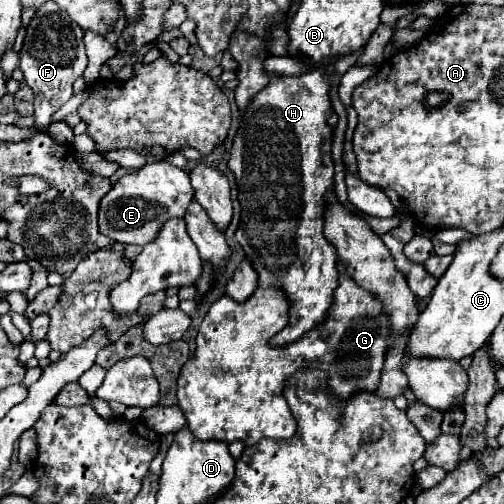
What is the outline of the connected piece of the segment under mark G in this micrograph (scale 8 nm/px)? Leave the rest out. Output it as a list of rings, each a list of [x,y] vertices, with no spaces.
[[[344,262],[340,264],[340,286],[334,292],[332,308],[322,326],[316,326],[300,340],[286,346],[270,346],[270,338],[280,332],[288,324],[290,302],[280,288],[258,288],[248,300],[236,302],[230,296],[218,298],[208,314],[204,316],[198,336],[196,336],[196,352],[182,366],[178,378],[178,406],[186,416],[188,428],[194,432],[198,440],[220,440],[234,442],[242,440],[246,446],[258,444],[262,438],[292,438],[296,432],[296,420],[284,400],[284,388],[288,378],[302,368],[318,368],[328,374],[326,384],[334,396],[340,400],[348,400],[358,392],[376,392],[380,384],[380,374],[384,368],[384,354],[388,350],[390,336],[390,320],[384,304],[372,296],[372,292],[362,290],[346,272]]]

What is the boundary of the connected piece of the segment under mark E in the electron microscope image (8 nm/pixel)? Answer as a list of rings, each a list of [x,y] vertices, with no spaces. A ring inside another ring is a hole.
[[[156,162],[122,176],[112,190],[100,200],[98,210],[98,230],[120,244],[140,244],[146,246],[154,240],[160,226],[168,218],[182,218],[194,200],[194,188],[184,170],[168,164]]]

